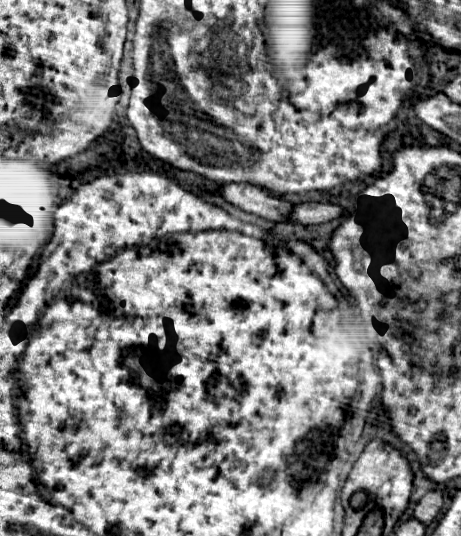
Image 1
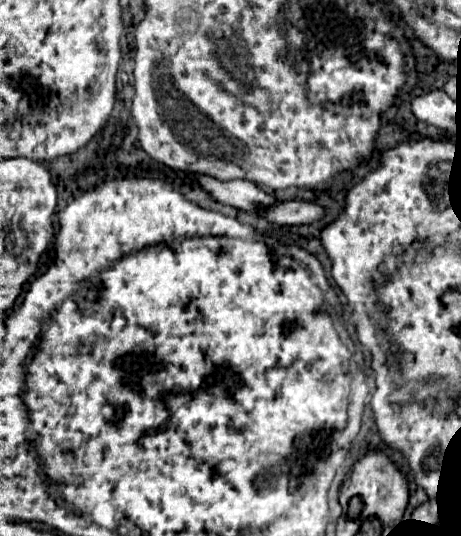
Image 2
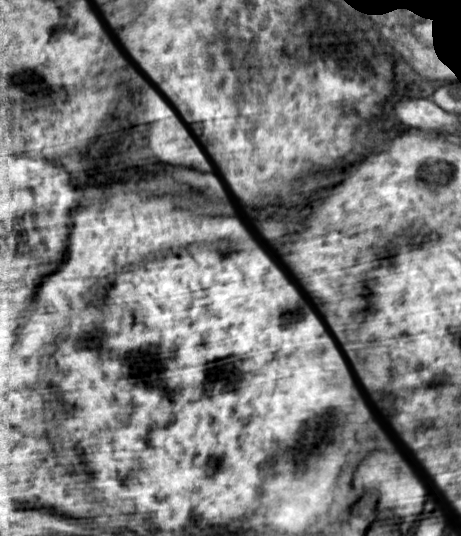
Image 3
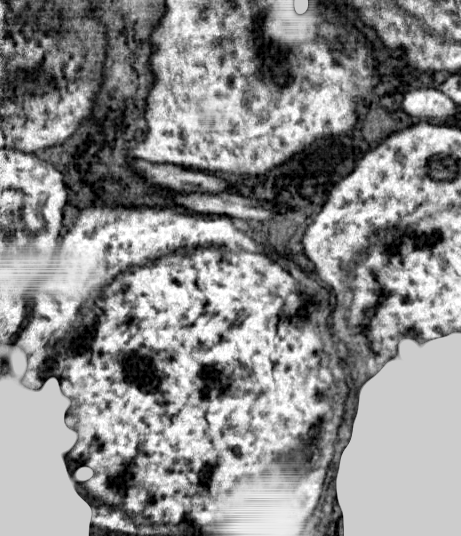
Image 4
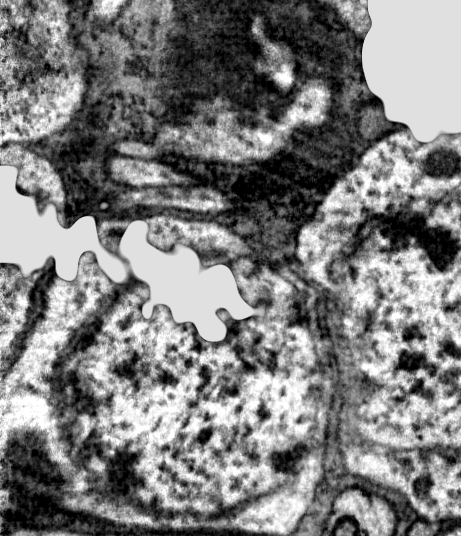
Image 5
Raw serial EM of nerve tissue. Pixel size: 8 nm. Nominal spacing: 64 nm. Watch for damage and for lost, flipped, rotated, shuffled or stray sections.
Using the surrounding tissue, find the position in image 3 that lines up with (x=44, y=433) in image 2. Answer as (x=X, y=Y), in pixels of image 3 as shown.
(x=54, y=422)

